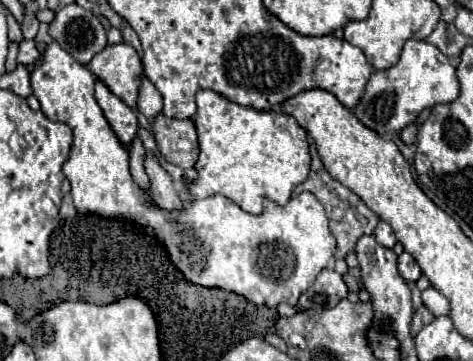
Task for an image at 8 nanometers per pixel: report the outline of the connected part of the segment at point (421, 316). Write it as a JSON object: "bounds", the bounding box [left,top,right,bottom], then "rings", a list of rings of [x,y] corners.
{"bounds":[412,305,434,337],"rings":[[[422,305],[420,309],[416,309],[416,313],[414,313],[414,321],[412,321],[412,337],[416,337],[418,335],[418,331],[424,327],[424,325],[428,325],[428,323],[432,323],[434,321],[434,315]]]}

